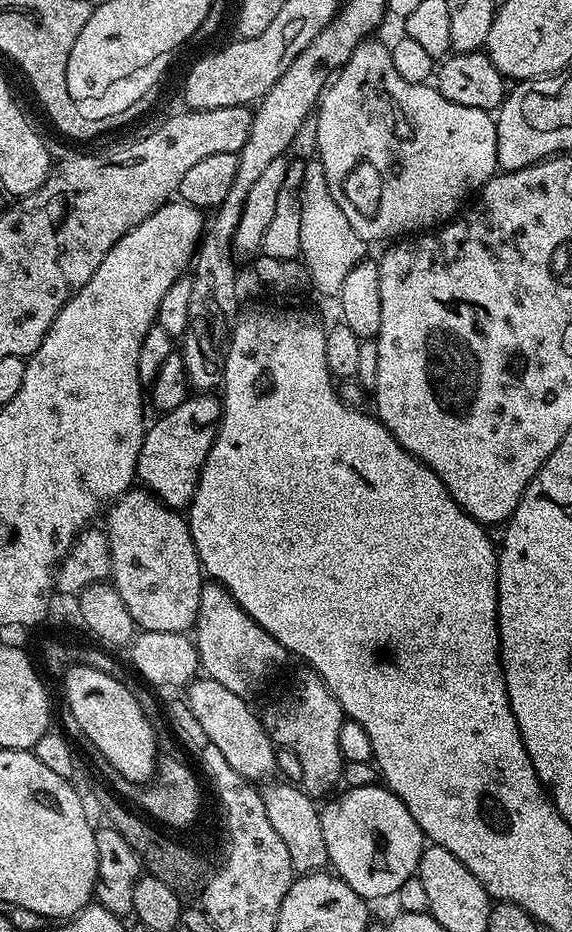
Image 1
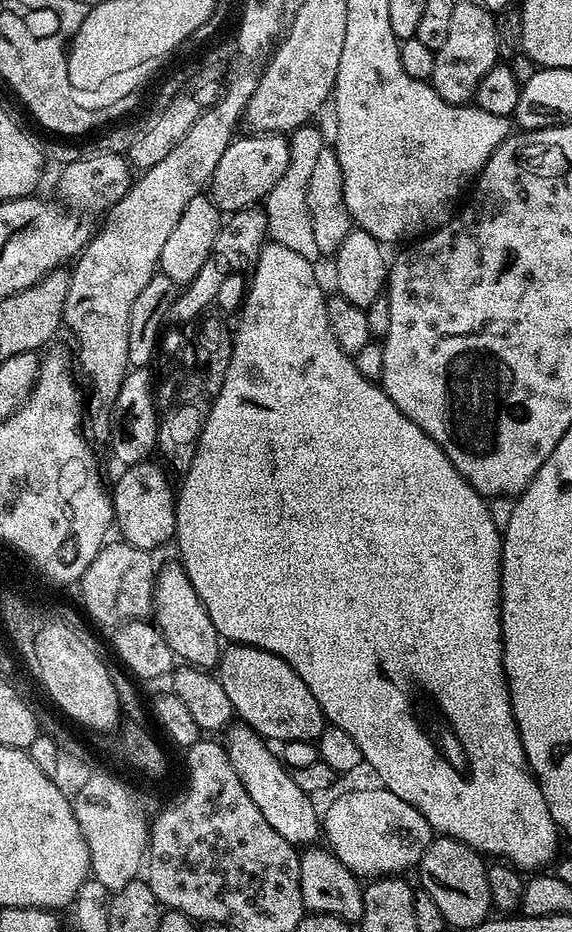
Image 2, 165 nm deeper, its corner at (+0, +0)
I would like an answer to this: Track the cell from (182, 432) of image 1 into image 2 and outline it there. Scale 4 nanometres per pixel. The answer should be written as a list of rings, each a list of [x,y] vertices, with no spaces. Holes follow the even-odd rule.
[[[145,462],[143,464],[130,464],[123,469],[124,472],[116,480],[116,485],[111,485],[110,495],[112,498],[112,515],[115,527],[120,528],[123,543],[140,548],[144,552],[152,552],[160,548],[164,543],[171,541],[176,535],[176,497],[174,488],[168,485],[169,473],[163,467]]]

